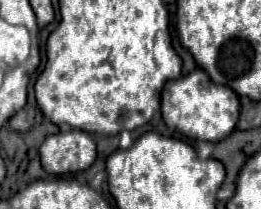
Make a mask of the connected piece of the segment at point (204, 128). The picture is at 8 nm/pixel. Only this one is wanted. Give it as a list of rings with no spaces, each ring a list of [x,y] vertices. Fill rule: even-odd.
[[[196,68],[194,72],[164,84],[164,90],[162,90],[164,122],[168,128],[174,128],[188,138],[218,142],[236,128],[238,114],[240,114],[240,100],[236,92],[222,84],[214,84],[210,76],[202,72],[202,68]]]

